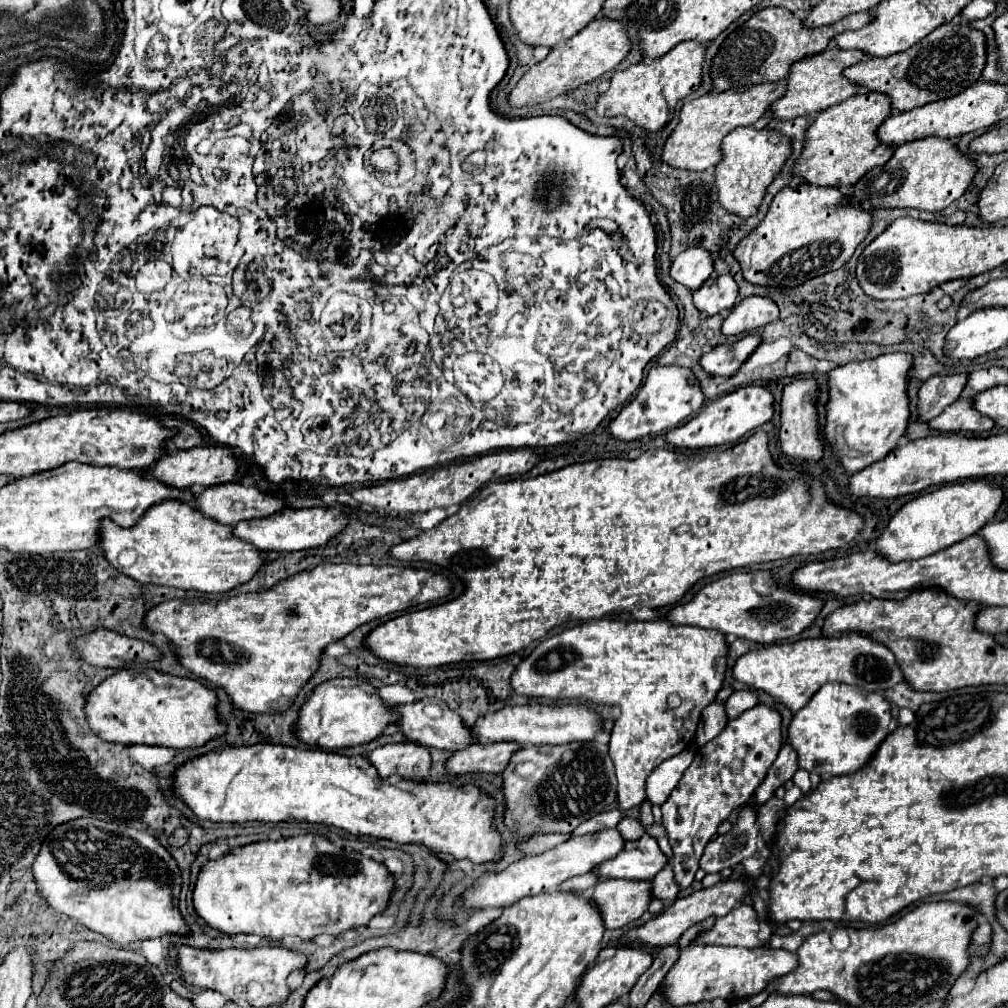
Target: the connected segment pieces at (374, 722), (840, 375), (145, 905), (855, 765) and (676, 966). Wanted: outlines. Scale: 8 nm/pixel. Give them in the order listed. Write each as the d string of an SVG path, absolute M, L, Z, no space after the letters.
M331 679L319 683L307 695L295 721L295 737L307 745L333 751L367 743L381 735L381 731L391 723L395 723L395 715L389 705L377 697L373 685L359 679Z
M885 353L875 359L851 361L827 373L829 399L825 403L823 431L833 457L847 475L883 459L905 435L909 419L905 377L909 367L909 353Z
M89 817L61 823L49 833L47 841L41 843L31 869L37 891L51 909L55 909L57 913L65 913L69 919L79 921L87 929L105 935L113 943L125 947L131 941L161 937L165 933L189 933L189 927L175 907L181 891L181 875L177 863L167 853L167 849L149 833Z
M825 683L811 701L793 715L787 743L799 755L799 767L817 775L845 775L861 769L887 737L891 705L879 693L869 693L847 683Z
M693 941L687 947L679 947L679 959L667 971L657 993L661 993L661 997L675 1007L687 1003L711 1001L717 997L727 1001L745 999L761 993L771 979L789 973L795 965L797 965L797 955L785 949L721 947L721 945L701 945Z

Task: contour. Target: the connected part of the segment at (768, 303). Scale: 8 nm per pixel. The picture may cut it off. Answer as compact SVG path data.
M749 297L731 309L729 317L723 321L723 335L751 333L775 319L779 319L779 309L769 297Z

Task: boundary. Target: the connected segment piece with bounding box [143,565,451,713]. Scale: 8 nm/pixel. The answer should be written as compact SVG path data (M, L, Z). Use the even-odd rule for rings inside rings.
M317 565L313 571L301 571L281 579L267 591L241 593L221 601L205 599L171 599L155 605L143 617L151 633L163 633L177 647L177 661L195 677L219 685L233 705L247 713L273 713L291 707L301 685L317 671L321 651L355 627L377 617L403 611L415 603L435 601L449 593L451 585L443 575L409 567L369 567L369 565Z

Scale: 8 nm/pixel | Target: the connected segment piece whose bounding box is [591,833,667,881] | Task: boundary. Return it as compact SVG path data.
M645 833L637 841L625 841L625 847L615 859L609 859L593 867L593 875L599 879L629 879L629 881L649 881L667 863L661 853L657 839Z

